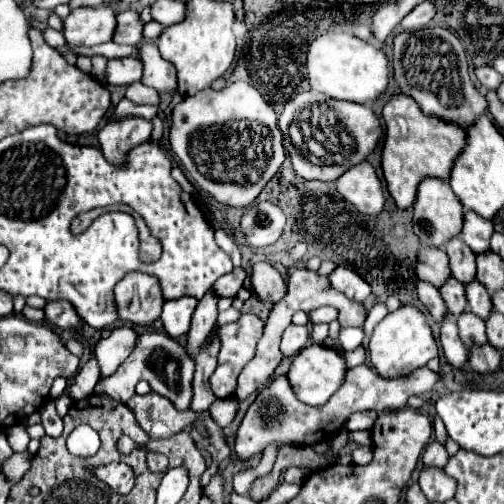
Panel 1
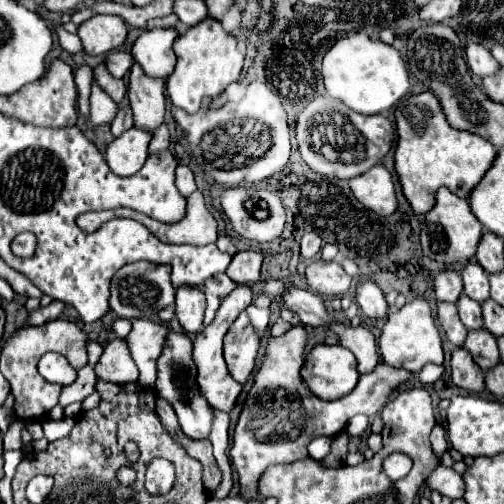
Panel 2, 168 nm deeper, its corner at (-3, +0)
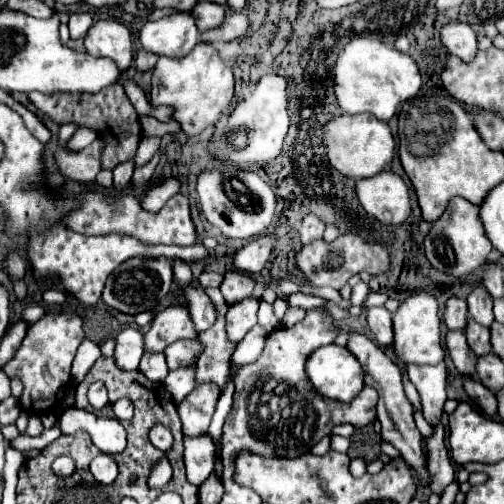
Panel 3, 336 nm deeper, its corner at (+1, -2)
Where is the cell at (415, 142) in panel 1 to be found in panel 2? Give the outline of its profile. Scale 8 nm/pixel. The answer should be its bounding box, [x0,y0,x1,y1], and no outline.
[395,92,497,214]

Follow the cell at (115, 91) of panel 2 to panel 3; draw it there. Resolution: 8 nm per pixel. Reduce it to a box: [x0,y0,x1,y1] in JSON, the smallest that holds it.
[29,84,141,170]

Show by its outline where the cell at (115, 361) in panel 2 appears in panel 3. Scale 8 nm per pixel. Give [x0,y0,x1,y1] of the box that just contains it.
[115,328,143,370]

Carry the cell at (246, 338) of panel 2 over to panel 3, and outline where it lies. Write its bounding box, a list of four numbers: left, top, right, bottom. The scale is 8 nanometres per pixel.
[225,298,259,342]

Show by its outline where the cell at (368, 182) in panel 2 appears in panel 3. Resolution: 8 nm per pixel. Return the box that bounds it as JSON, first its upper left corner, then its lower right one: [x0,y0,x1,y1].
[355,170,411,226]

